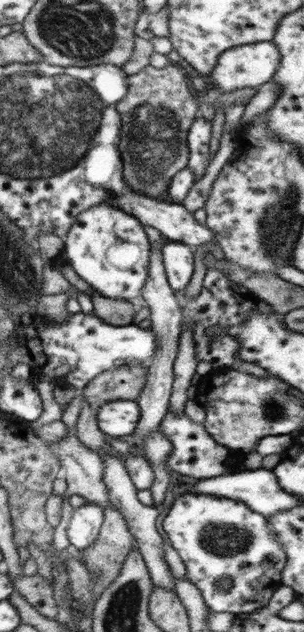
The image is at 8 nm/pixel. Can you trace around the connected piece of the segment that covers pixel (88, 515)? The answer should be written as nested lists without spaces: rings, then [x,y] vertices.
[[[89,503],[74,508],[73,517],[71,517],[71,523],[67,530],[70,543],[79,550],[87,549],[98,539],[103,523],[104,512],[101,506]]]

